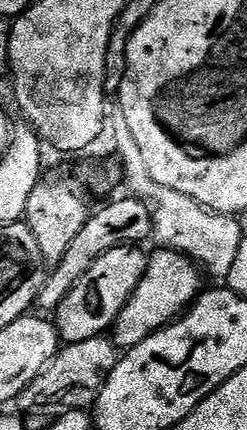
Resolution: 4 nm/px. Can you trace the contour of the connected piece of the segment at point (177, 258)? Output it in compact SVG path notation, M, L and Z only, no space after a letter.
M157 248L154 251L146 261L145 271L131 300L127 300L123 312L111 327L111 341L118 348L138 346L143 340L147 340L147 336L168 326L178 317L179 312L192 303L202 289L202 275L189 258L174 250Z

